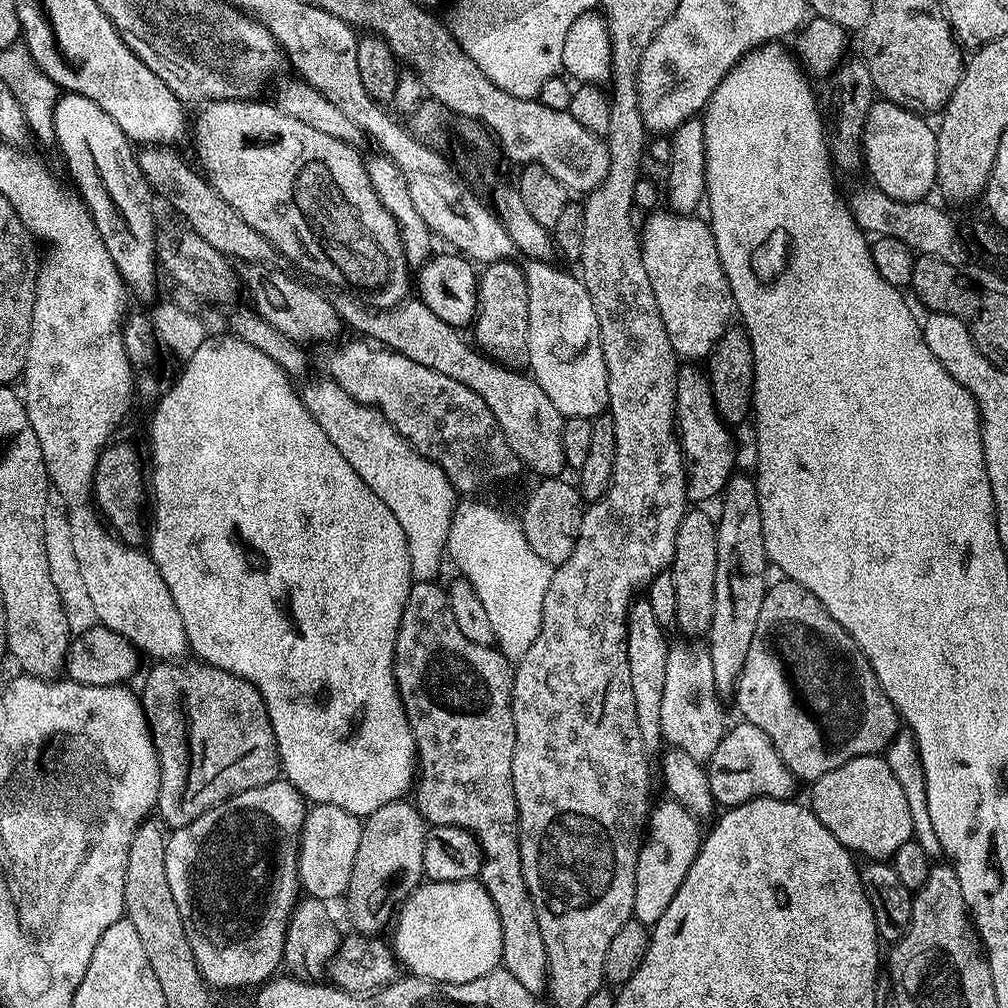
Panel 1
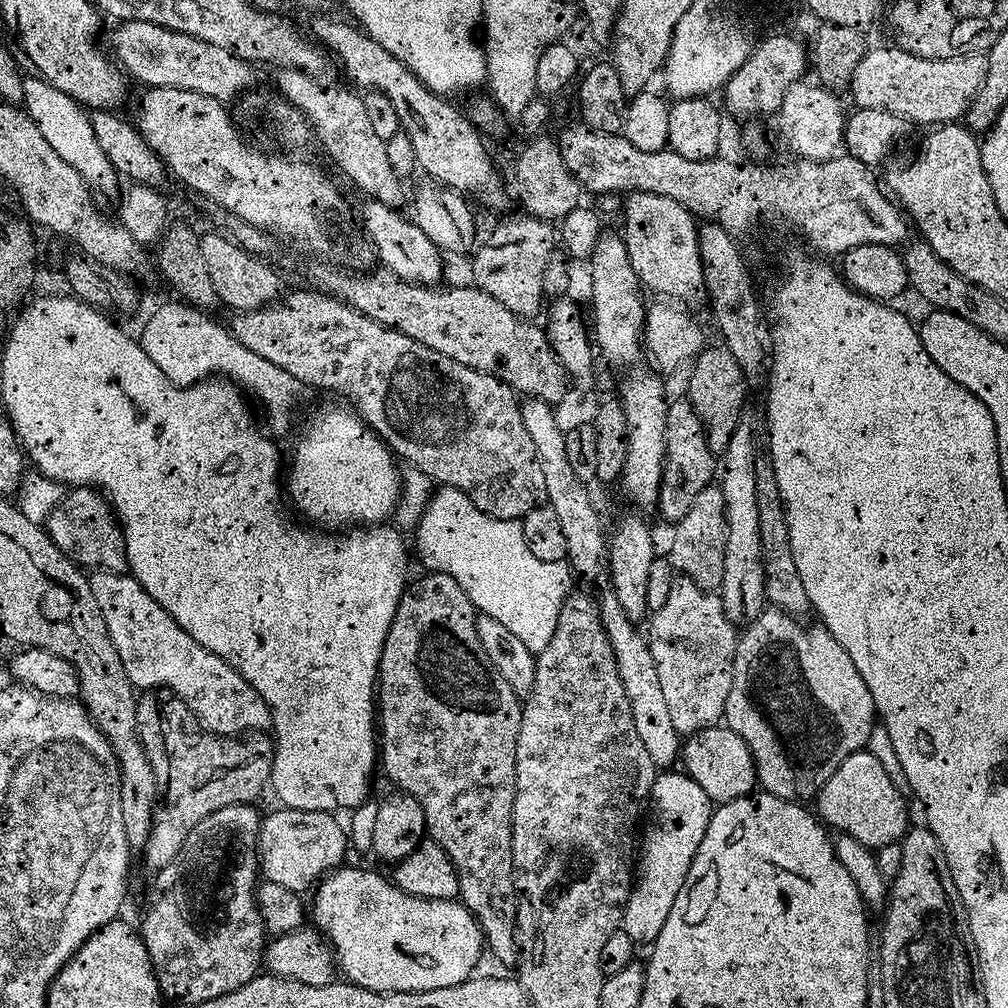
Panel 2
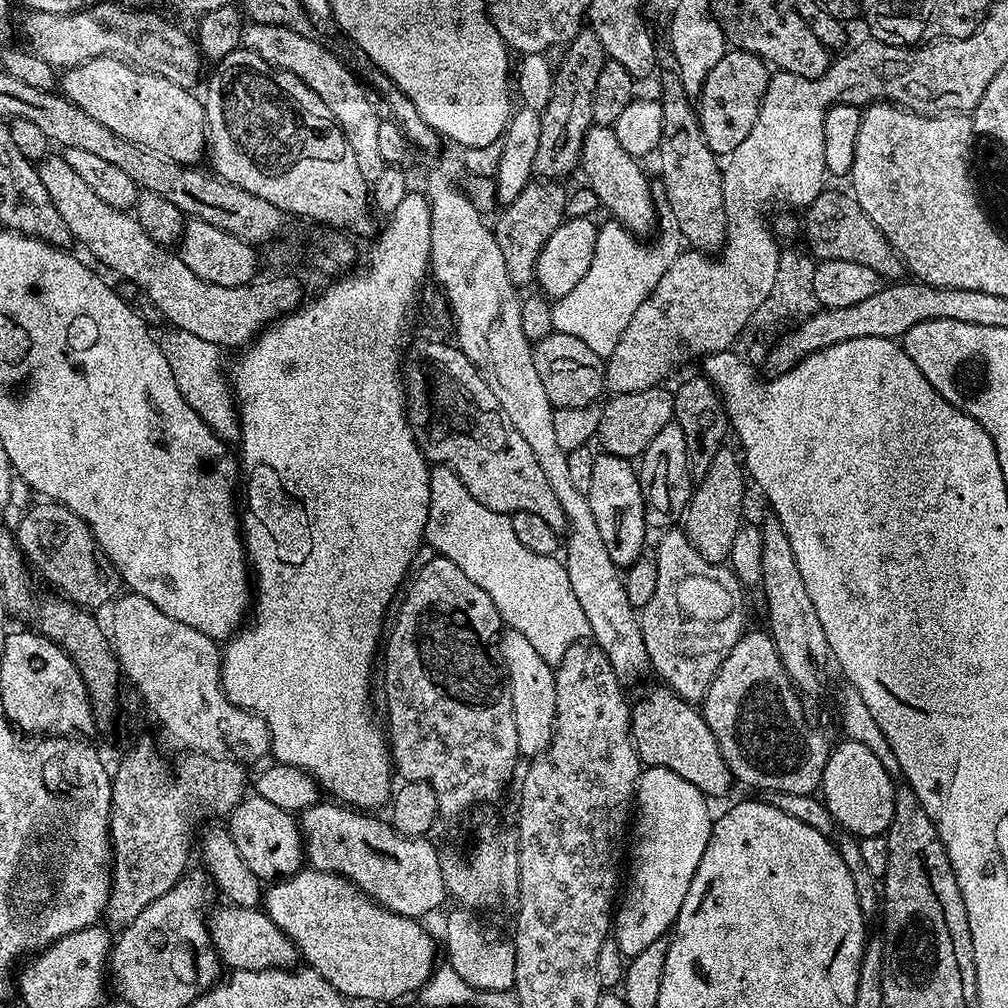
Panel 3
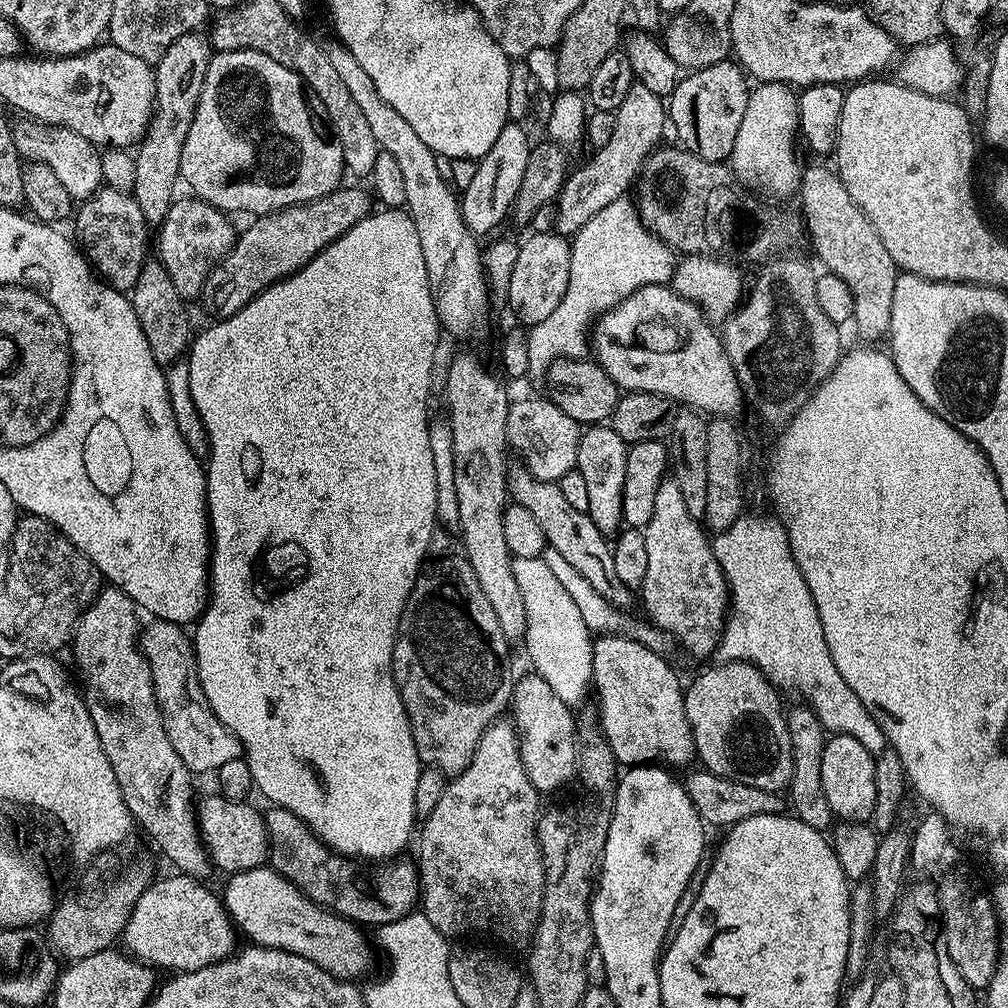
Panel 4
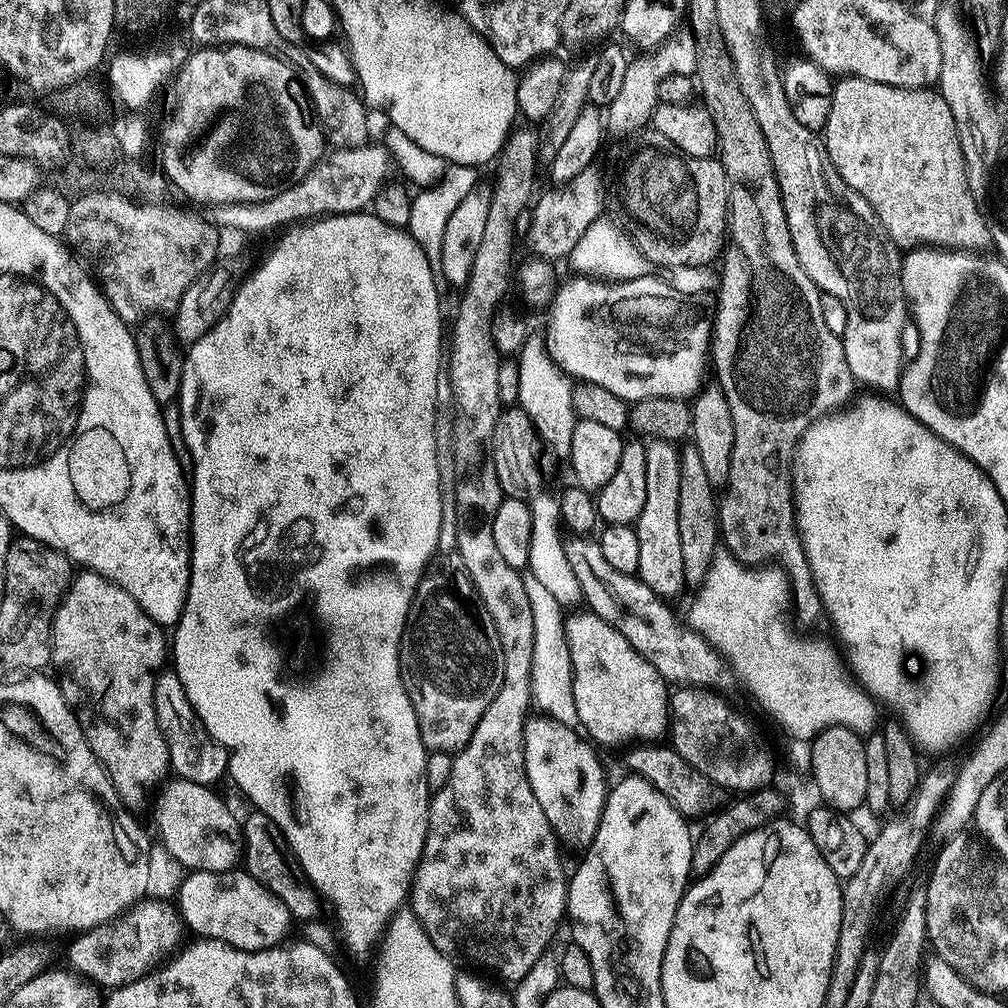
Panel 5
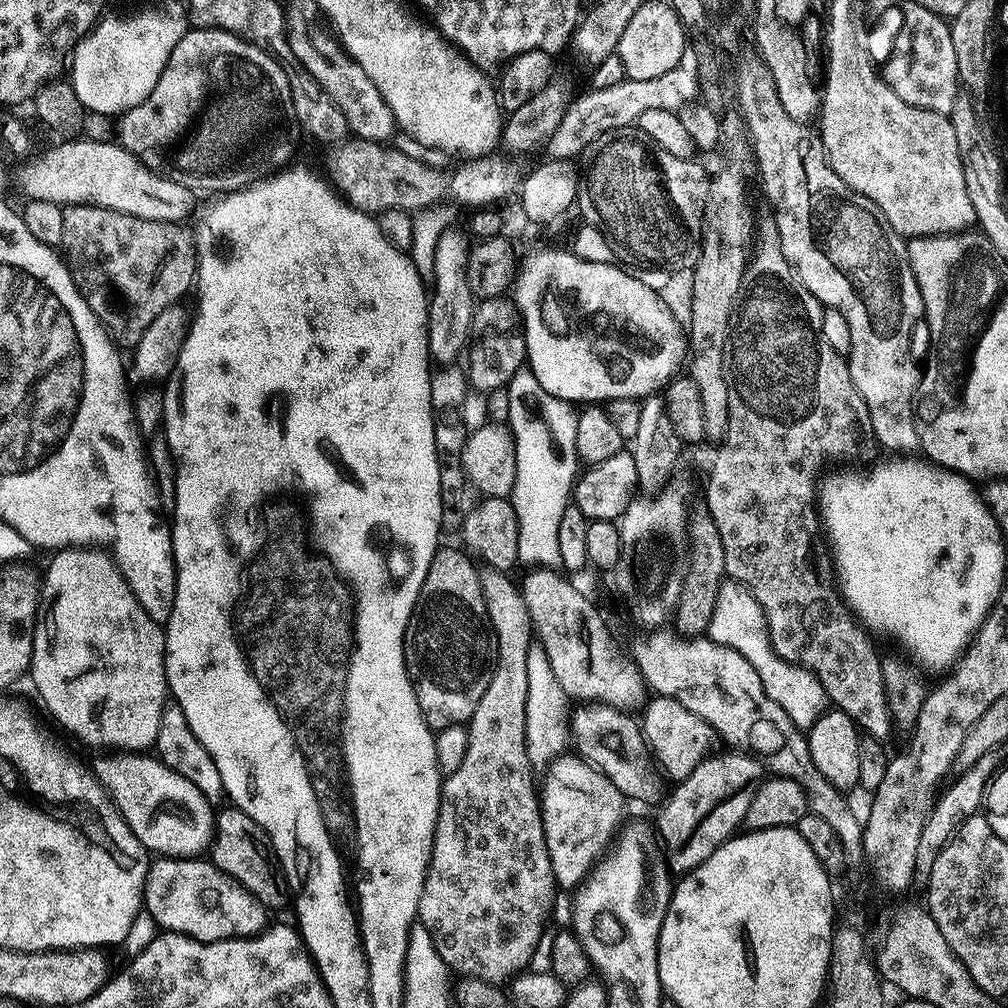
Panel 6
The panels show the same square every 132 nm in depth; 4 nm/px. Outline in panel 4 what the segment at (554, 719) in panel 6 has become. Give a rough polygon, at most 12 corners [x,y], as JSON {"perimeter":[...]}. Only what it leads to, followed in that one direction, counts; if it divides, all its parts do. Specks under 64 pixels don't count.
{"perimeter":[[515,558],[535,675],[589,695],[593,633],[543,558]]}

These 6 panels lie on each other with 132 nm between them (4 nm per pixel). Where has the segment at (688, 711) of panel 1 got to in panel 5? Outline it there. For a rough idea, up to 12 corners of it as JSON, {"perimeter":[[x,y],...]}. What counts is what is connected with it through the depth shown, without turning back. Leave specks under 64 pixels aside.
{"perimeter":[[646,445],[646,503],[634,527],[638,578],[685,587],[679,449]]}

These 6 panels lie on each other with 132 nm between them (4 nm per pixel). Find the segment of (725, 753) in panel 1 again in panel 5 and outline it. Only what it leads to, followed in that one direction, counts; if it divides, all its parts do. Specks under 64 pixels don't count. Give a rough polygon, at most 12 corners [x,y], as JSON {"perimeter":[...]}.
{"perimeter":[[565,615],[579,727],[659,741],[670,685],[610,622]]}

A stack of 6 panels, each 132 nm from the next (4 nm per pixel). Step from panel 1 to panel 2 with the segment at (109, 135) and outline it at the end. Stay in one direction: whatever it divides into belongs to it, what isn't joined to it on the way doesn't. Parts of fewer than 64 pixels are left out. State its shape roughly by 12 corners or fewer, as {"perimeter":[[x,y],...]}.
{"perimeter":[[35,74],[22,106],[89,187],[120,178],[87,109]]}

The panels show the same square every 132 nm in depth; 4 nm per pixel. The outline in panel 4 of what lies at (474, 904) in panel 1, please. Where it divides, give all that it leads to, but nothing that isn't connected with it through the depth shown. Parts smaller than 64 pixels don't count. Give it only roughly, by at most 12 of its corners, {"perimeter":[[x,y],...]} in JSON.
{"perimeter":[[270,866],[233,872],[224,909],[253,945],[349,982],[373,945]]}

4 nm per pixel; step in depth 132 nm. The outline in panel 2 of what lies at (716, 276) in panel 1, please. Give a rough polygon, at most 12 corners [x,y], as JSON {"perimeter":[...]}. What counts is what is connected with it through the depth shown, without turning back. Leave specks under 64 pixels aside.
{"perimeter":[[648,191],[624,204],[641,285],[674,300],[703,291],[697,219]]}

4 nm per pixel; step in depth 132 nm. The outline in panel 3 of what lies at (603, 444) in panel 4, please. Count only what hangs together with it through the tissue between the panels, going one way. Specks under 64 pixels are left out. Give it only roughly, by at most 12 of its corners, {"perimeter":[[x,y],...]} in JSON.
{"perimeter":[[601,451],[586,495],[621,570],[650,535],[633,461]]}

